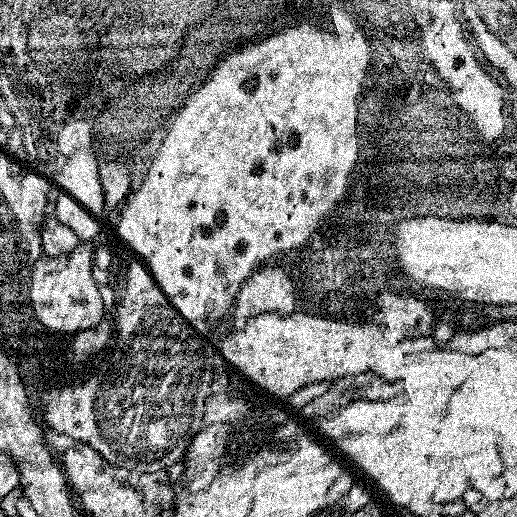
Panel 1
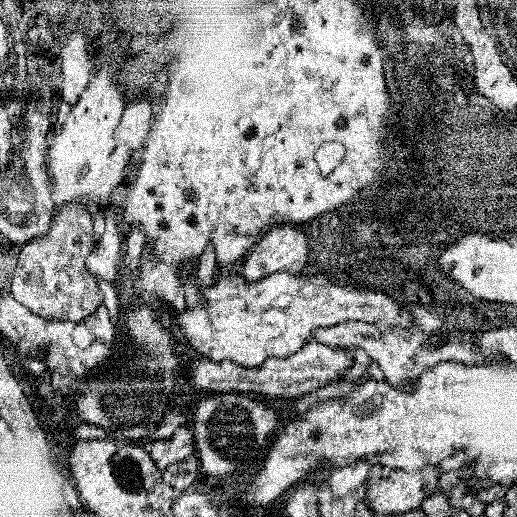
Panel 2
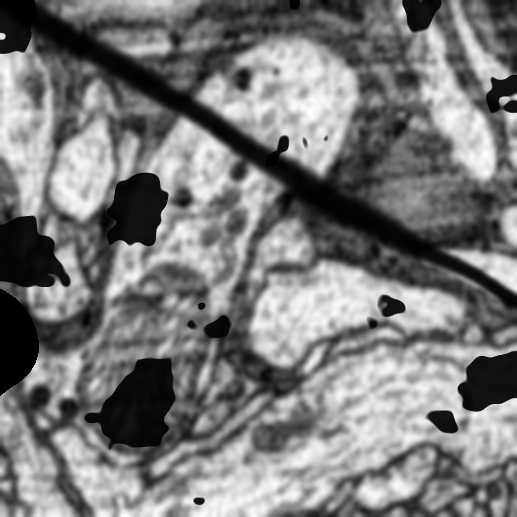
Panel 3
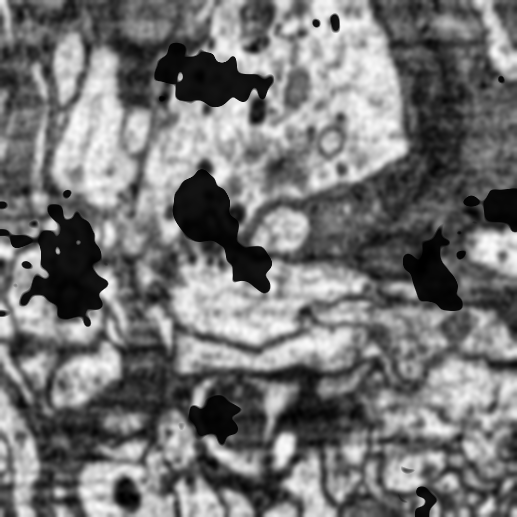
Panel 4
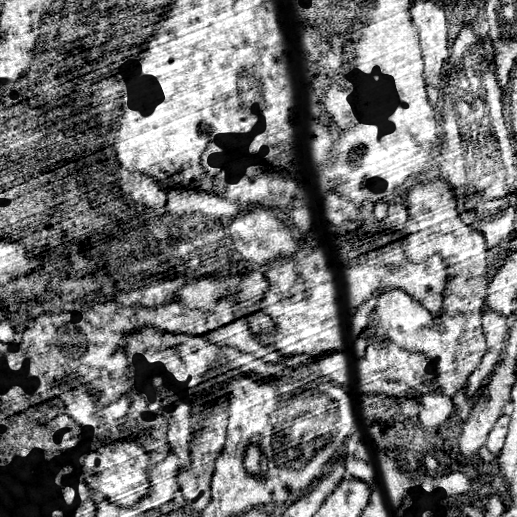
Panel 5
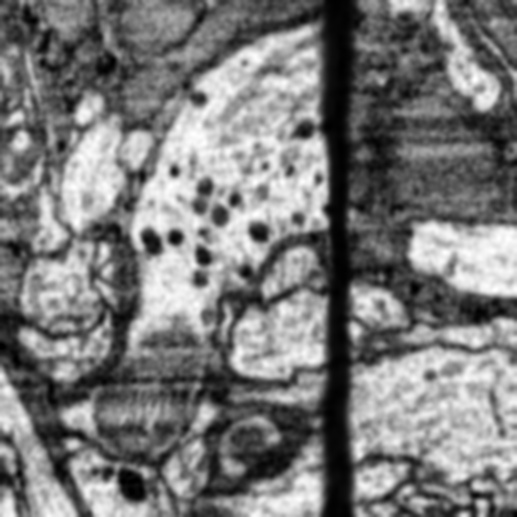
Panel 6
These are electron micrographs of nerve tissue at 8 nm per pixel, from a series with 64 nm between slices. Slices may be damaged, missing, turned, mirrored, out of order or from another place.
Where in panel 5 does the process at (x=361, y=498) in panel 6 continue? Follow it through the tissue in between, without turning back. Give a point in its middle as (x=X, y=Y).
(x=118, y=470)

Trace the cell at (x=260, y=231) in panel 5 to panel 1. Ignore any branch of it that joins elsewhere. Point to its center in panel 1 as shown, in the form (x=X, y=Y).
(x=271, y=291)

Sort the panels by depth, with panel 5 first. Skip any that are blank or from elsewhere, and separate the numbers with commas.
5, 4, 2, 6, 1, 3

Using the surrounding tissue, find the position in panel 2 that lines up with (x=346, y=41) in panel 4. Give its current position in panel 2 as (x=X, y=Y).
(x=342, y=58)

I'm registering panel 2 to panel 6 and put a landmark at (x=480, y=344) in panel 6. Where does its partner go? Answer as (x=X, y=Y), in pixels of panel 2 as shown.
(x=491, y=356)

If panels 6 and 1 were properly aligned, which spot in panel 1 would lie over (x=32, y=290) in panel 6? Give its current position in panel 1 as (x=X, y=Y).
(x=42, y=282)

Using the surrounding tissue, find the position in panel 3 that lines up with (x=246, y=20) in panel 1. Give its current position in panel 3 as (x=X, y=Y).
(x=237, y=13)

